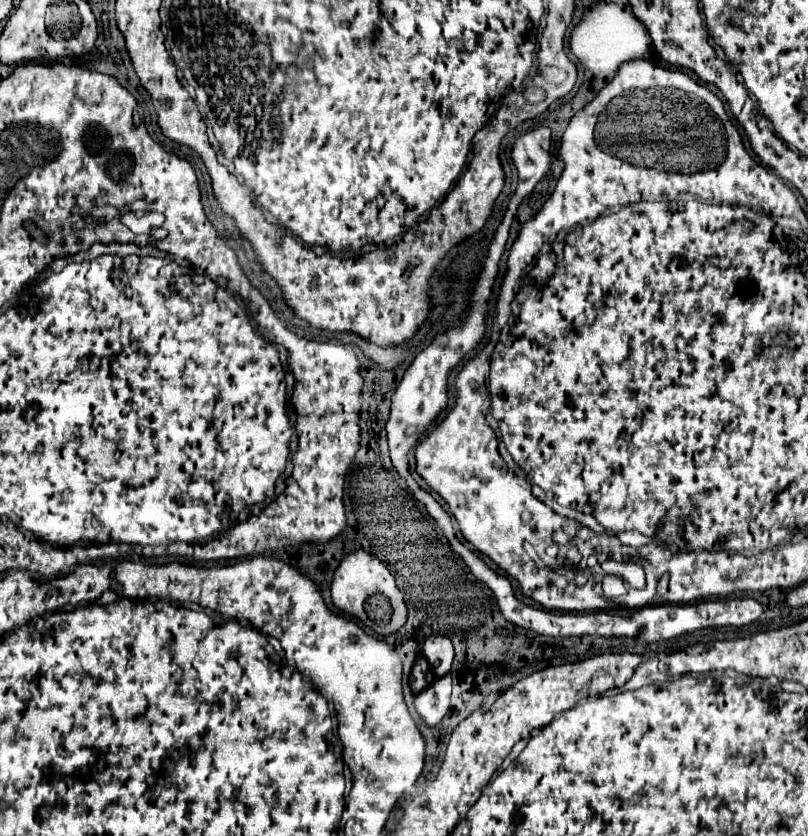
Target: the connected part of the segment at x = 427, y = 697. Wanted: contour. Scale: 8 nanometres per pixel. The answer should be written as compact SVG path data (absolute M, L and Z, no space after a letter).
M451 675L435 679L415 697L415 709L429 727L435 727L449 709L451 697Z

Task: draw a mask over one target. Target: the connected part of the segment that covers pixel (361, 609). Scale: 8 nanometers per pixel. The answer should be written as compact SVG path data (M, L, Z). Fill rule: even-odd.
M367 551L349 553L341 561L341 565L335 571L333 583L331 583L331 597L333 597L335 607L339 607L347 615L357 617L369 629L373 629L375 633L383 637L395 633L407 621L407 607L403 603L403 595L399 587L395 585L391 571L377 557L369 555Z

